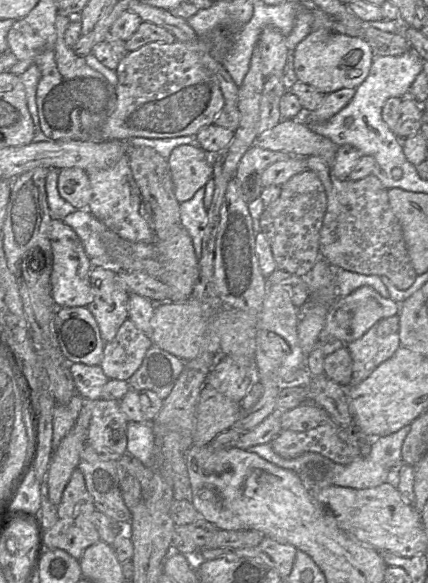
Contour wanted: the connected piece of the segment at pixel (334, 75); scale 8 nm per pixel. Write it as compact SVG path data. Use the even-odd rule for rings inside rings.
M331 30L310 32L296 46L292 55L296 79L324 94L342 88L356 89L368 76L373 61L373 49L368 41Z

